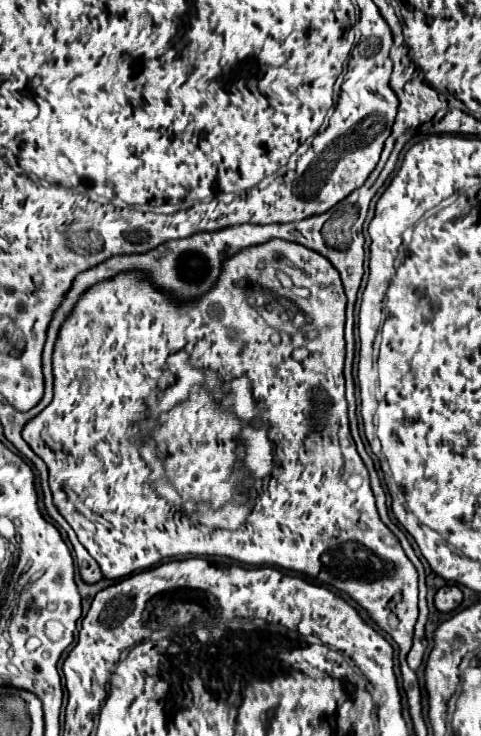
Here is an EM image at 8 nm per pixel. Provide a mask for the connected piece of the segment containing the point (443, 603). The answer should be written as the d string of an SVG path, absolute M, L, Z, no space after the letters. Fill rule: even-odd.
M448 585L448 587L438 589L438 593L434 597L434 605L442 613L454 611L460 603L462 603L462 591L456 585Z

